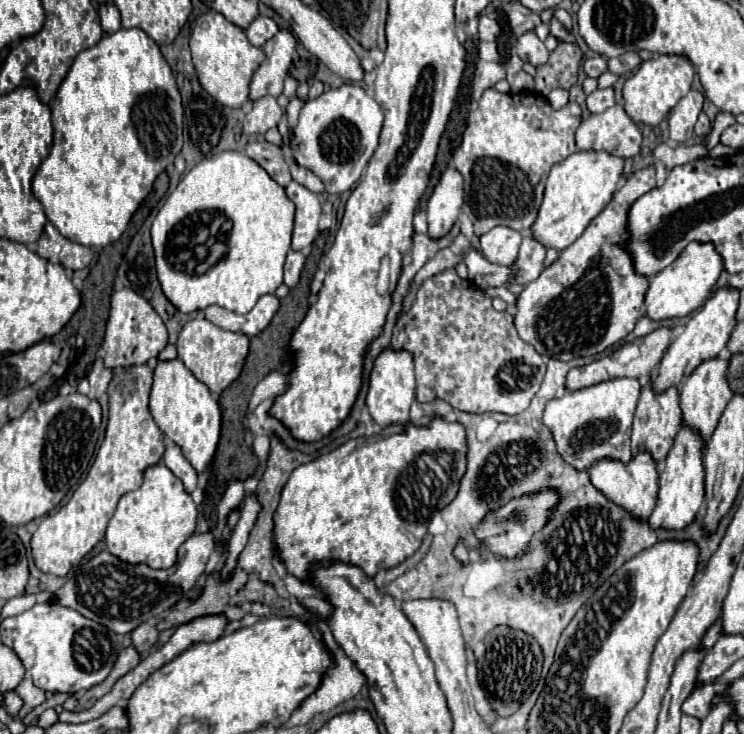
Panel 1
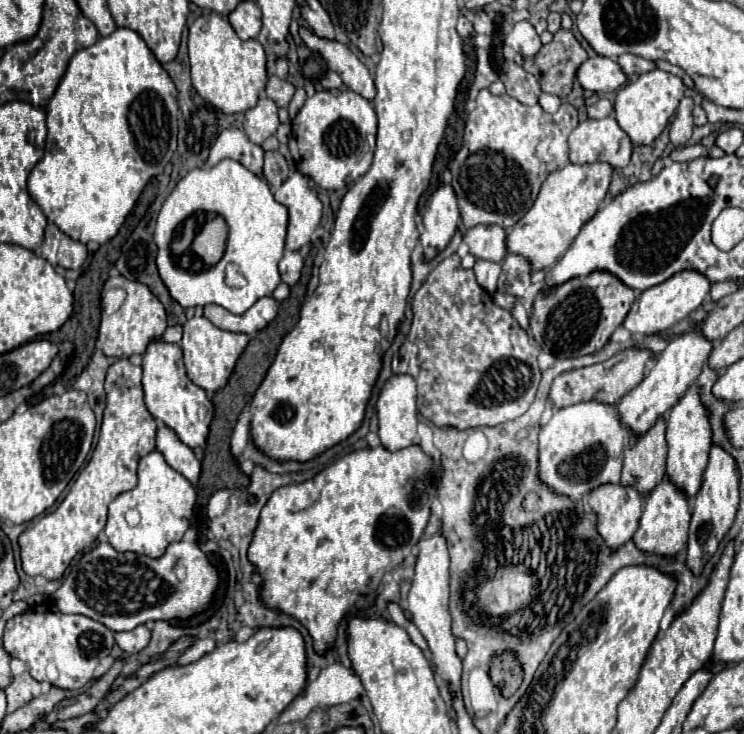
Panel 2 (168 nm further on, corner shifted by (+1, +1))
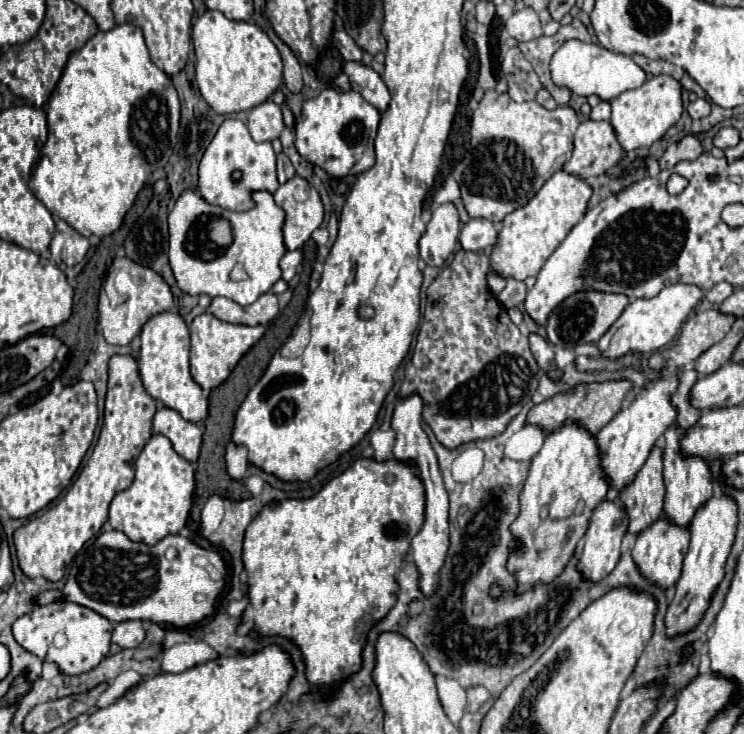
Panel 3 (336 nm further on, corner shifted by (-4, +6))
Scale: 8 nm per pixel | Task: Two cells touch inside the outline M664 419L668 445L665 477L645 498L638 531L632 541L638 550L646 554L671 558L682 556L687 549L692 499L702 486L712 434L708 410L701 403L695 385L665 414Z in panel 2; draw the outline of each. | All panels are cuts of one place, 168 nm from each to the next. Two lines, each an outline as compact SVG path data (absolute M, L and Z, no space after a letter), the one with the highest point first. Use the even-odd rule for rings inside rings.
M693 385L687 394L665 414L666 442L668 454L666 458L665 477L673 481L677 488L685 491L690 500L698 494L703 481L703 472L707 468L711 449L711 428L709 413L701 403L698 387Z
M663 477L658 486L645 498L638 531L632 541L638 550L665 558L682 556L687 549L692 500L683 489L677 488L669 477Z

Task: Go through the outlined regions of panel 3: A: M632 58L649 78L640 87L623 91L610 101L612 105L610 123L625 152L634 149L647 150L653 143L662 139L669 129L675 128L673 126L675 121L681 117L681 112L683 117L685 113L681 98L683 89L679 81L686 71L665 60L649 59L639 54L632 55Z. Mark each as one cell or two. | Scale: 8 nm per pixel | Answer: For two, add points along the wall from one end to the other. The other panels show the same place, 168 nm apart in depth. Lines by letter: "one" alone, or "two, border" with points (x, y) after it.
A: two, border (649, 77), (654, 74), (663, 73), (670, 74), (679, 80)

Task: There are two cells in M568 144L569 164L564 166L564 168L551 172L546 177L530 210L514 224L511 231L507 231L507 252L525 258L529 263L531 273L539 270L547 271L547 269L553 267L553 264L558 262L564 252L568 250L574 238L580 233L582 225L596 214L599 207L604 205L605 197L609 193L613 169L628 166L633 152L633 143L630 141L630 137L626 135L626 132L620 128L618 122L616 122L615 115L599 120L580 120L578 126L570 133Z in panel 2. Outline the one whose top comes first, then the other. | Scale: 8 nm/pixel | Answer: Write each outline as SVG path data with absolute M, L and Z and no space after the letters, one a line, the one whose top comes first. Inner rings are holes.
M615 115L606 118L583 119L578 126L572 130L568 138L569 163L571 164L592 164L595 162L605 162L613 169L624 168L631 161L633 143L626 132L620 128L616 122Z
M595 162L583 165L569 163L551 172L544 180L530 210L514 224L511 231L507 231L507 252L525 258L531 273L551 269L578 236L582 225L604 205L612 171L613 168L605 162Z

